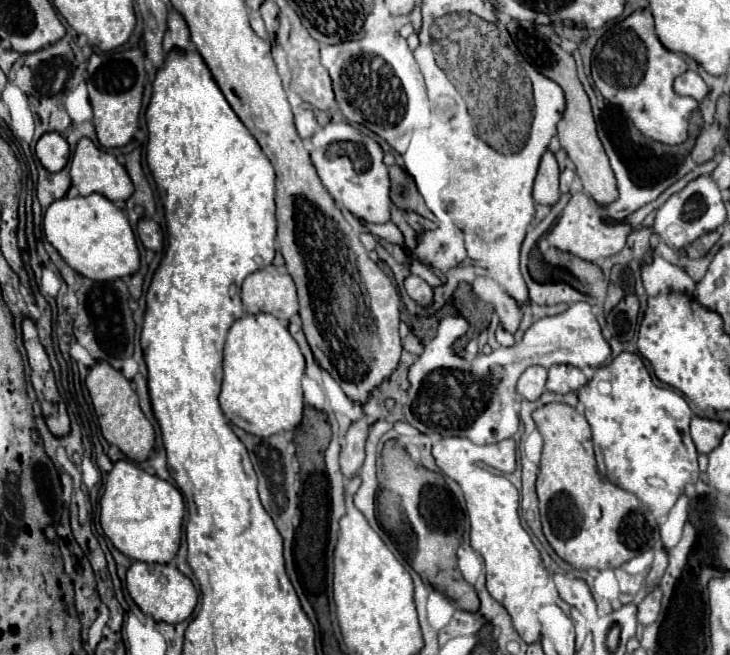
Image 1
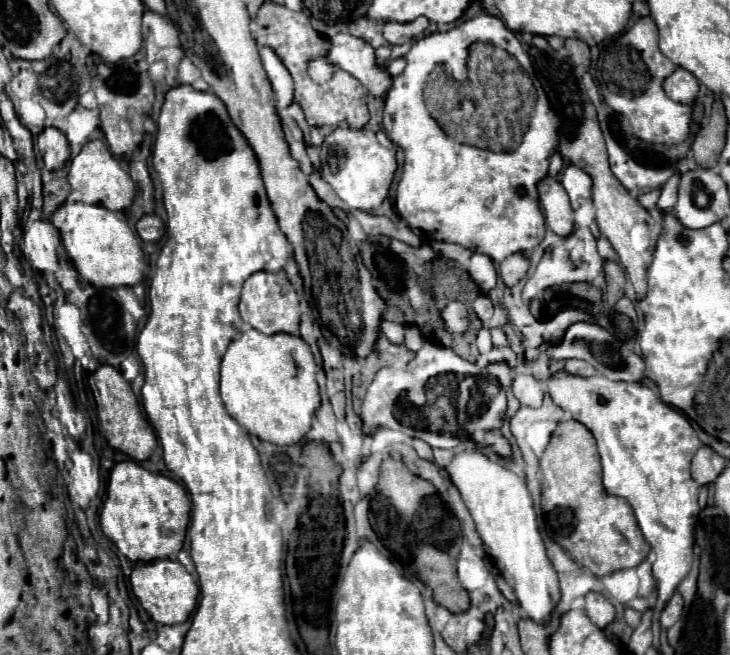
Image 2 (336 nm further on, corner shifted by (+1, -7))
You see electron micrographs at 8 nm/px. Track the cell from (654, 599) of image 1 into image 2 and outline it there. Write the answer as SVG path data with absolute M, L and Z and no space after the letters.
M676 592L676 594L672 596L672 600L670 600L670 602L664 606L664 610L662 610L660 626L662 626L664 630L668 630L670 626L674 626L674 624L678 622L680 614L682 614L682 596Z

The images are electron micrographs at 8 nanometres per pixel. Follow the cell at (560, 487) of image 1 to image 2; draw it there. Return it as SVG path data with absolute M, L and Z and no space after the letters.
M562 422L542 454L542 508L552 526L556 542L566 548L576 562L594 576L642 564L650 552L646 538L640 534L630 504L618 496L608 496L602 488L602 468L598 450L590 432L574 422Z

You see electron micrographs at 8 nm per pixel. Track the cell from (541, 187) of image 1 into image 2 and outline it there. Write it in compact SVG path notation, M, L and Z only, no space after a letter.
M544 178L538 186L540 204L544 208L544 218L548 228L556 236L570 236L574 232L574 210L562 186L554 178Z

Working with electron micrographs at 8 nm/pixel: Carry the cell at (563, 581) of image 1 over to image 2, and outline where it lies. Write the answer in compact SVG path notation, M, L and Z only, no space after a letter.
M590 592L586 596L586 612L588 612L590 620L602 630L606 630L616 616L614 604L604 594L598 594L598 592Z

